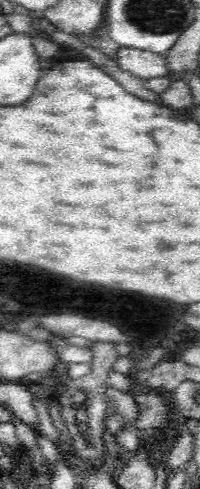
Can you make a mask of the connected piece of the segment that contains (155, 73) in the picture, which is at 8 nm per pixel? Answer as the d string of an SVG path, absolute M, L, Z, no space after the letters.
M119 47L115 61L122 71L128 71L143 80L168 74L167 61L163 53Z

